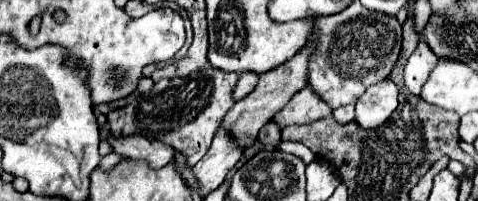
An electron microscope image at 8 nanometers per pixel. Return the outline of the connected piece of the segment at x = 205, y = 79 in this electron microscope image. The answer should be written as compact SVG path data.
M205 65L203 71L195 71L187 77L161 79L153 85L149 93L141 93L137 99L129 101L121 109L107 113L111 125L111 135L115 139L129 135L143 135L147 139L159 139L173 145L179 153L185 155L187 165L193 167L209 149L221 119L233 105L231 91L237 83L235 73L221 73L211 65Z

